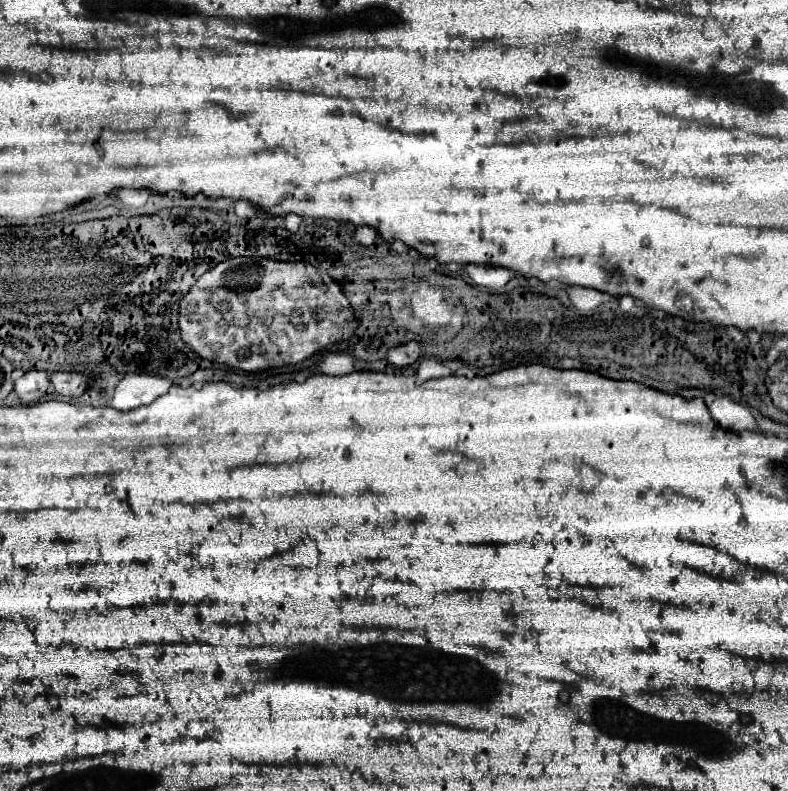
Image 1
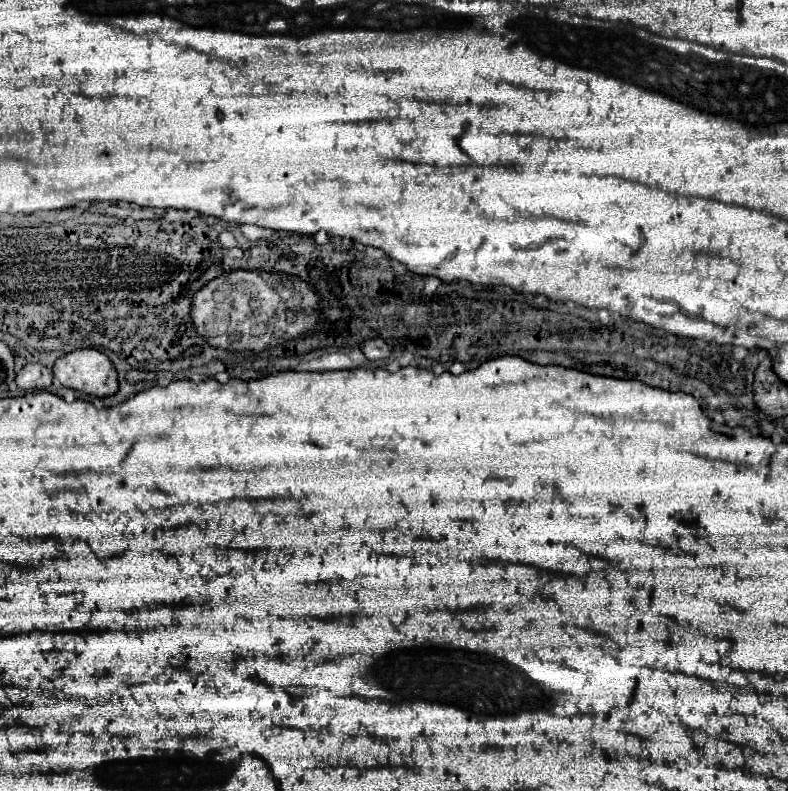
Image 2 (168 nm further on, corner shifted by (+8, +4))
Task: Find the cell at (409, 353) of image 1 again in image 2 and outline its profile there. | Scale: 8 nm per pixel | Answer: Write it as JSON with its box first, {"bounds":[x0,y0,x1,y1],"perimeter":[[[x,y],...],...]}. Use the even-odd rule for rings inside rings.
{"bounds":[362,339,392,359],"perimeter":[[[368,339],[362,343],[362,353],[370,359],[388,359],[392,355],[392,347],[384,339]]]}

